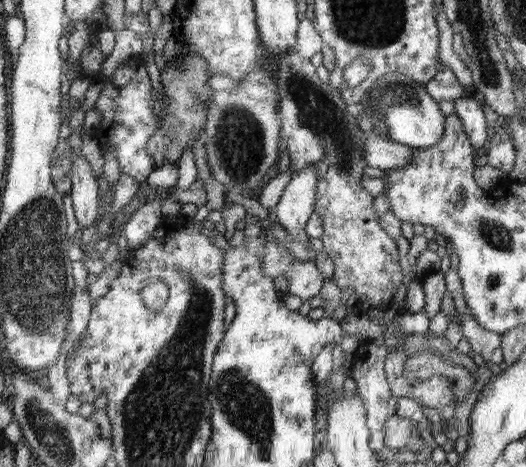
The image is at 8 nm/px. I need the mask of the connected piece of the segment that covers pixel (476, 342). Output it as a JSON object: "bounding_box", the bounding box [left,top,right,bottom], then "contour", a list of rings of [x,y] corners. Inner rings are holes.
{"bounding_box":[454,310,503,369],"contour":[[[468,310],[467,314],[460,314],[456,311],[454,317],[462,325],[462,336],[469,340],[472,345],[471,350],[480,354],[488,365],[496,369],[497,365],[503,362],[500,346],[501,334],[482,328],[468,313]]]}

